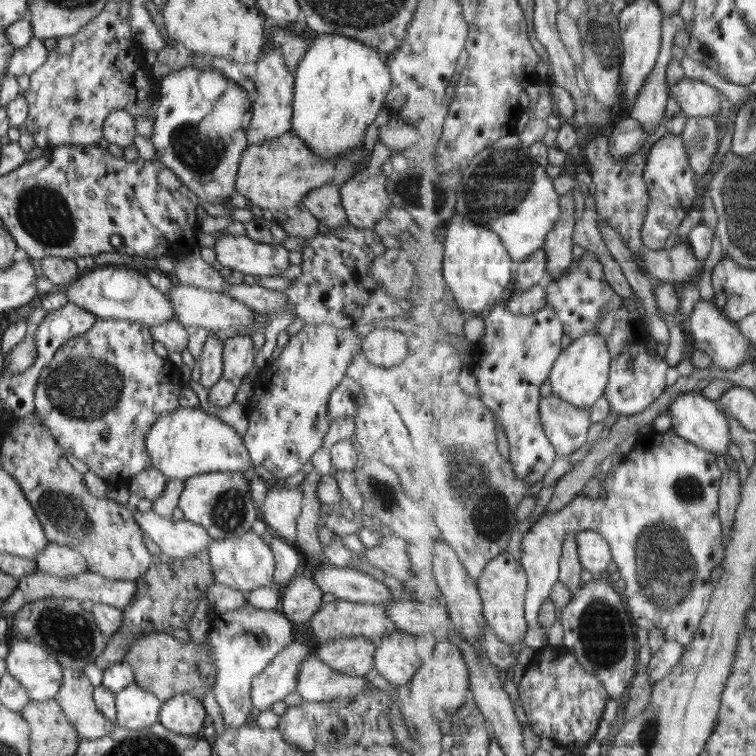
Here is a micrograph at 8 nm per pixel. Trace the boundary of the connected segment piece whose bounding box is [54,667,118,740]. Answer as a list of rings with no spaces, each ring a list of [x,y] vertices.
[[[63,669],[63,681],[54,700],[78,731],[79,738],[96,740],[108,736],[118,724],[108,720],[93,701],[94,687],[84,669]]]

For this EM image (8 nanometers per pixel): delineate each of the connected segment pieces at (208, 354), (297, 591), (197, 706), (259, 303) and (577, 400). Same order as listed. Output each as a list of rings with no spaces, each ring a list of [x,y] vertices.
[[[208,331],[208,333],[206,344],[204,344],[204,348],[202,348],[199,366],[201,370],[200,383],[207,390],[210,390],[222,377],[223,342],[220,342],[220,340],[216,338],[214,331]]]
[[[303,570],[299,571],[282,589],[279,611],[292,622],[301,624],[311,620],[323,605],[323,592]]]
[[[177,694],[162,702],[158,722],[181,735],[201,735],[206,711],[202,701],[190,694]]]
[[[228,284],[224,294],[237,301],[250,305],[250,308],[263,312],[268,317],[266,341],[263,348],[256,352],[254,363],[261,371],[272,362],[272,353],[277,347],[277,336],[294,321],[294,313],[287,309],[287,296],[278,290],[271,290],[257,284]]]
[[[592,332],[580,340],[574,340],[568,349],[558,360],[554,368],[551,381],[557,395],[578,407],[593,407],[602,396],[607,394],[611,384],[612,364],[615,363],[614,354],[606,336],[597,335]]]

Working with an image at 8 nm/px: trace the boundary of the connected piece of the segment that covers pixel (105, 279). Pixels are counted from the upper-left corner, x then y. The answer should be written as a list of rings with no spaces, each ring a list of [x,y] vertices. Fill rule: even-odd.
[[[99,266],[66,286],[68,302],[91,312],[97,319],[140,321],[148,327],[175,320],[176,313],[168,295],[148,281],[145,271],[128,266]]]

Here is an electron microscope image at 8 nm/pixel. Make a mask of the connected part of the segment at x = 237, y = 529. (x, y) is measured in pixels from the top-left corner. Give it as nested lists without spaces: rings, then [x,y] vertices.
[[[208,472],[191,476],[185,480],[177,506],[186,520],[200,525],[212,538],[241,536],[250,531],[254,520],[260,517],[248,482],[249,477],[240,472]]]

